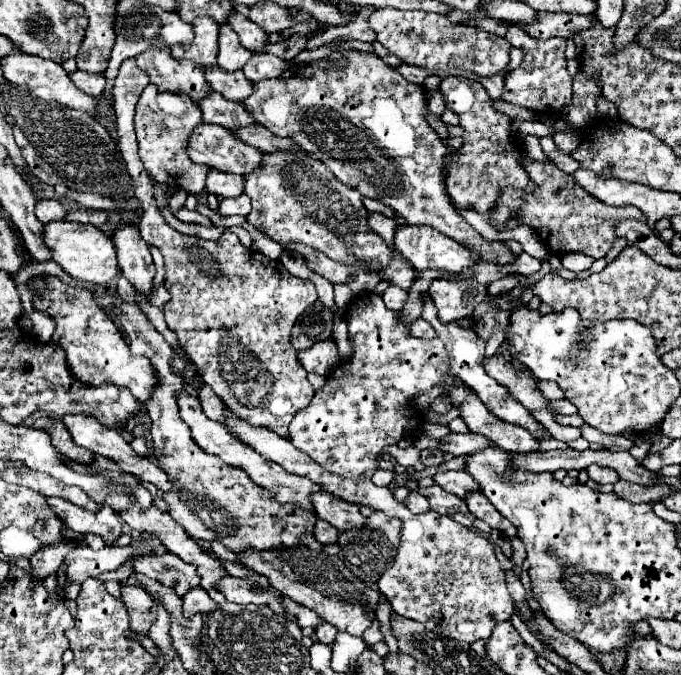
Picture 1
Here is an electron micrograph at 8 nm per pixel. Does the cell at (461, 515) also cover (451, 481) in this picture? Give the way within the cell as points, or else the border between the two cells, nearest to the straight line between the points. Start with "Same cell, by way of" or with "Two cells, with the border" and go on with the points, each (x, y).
Two cells, with the border (436, 484), (439, 485), (439, 487), (443, 487), (445, 491), (453, 493), (453, 495), (457, 495), (457, 497), (460, 497), (462, 500), (465, 500)

